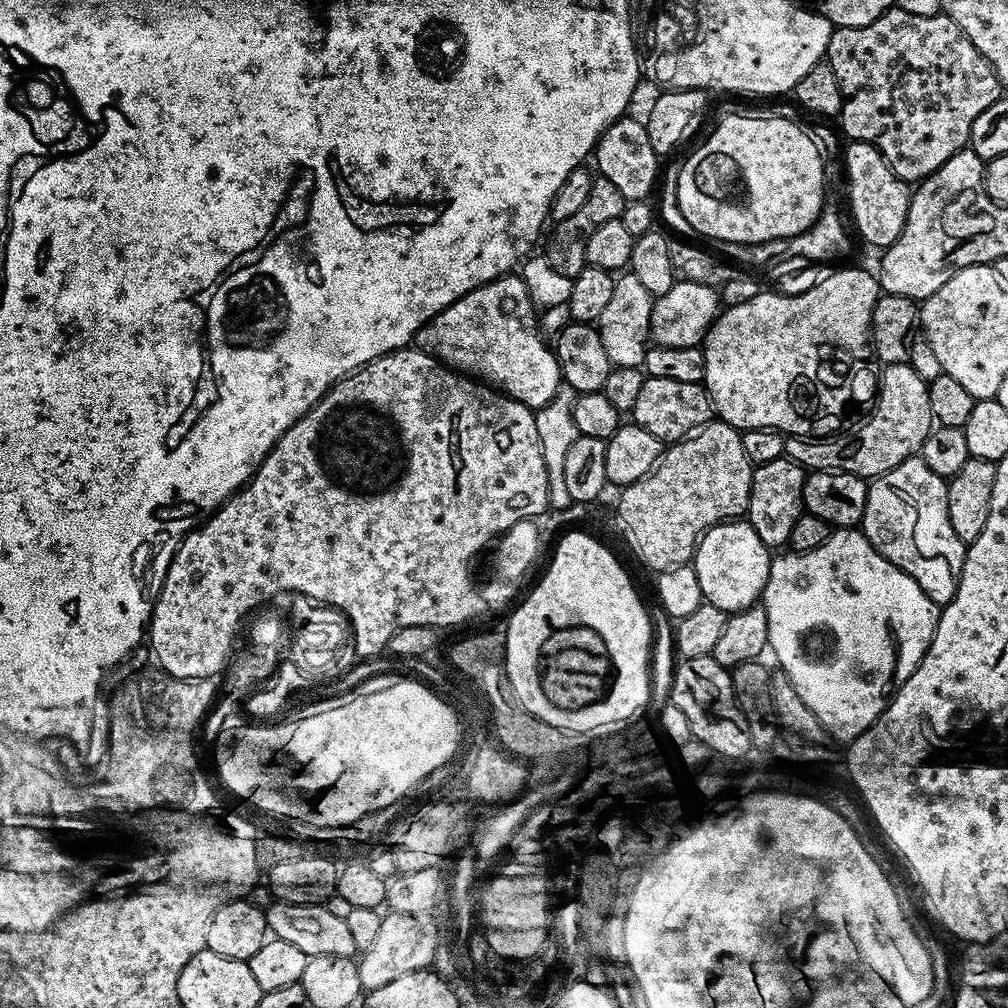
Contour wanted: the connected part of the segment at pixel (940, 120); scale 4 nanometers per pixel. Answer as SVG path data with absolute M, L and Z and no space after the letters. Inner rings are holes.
M893 6L887 12L883 12L874 22L870 22L870 26L836 28L828 43L826 62L834 70L834 74L838 78L840 89L844 95L844 105L838 117L841 130L848 135L847 139L849 141L861 140L867 144L873 144L882 154L884 161L887 162L889 170L899 180L905 182L919 182L926 179L930 173L939 170L955 152L962 151L969 141L971 141L974 118L978 118L978 114L982 114L982 110L986 110L986 106L990 106L993 102L999 100L1002 95L1002 85L1000 79L996 76L995 70L992 69L990 62L985 56L972 45L970 38L966 38L966 34L958 25L951 22L939 24L938 21L939 19L925 19L925 17L918 14L910 14L899 6Z

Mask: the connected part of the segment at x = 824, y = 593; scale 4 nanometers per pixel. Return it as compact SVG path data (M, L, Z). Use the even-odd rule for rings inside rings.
M841 528L833 531L818 550L777 555L764 587L762 603L768 619L768 648L780 663L777 664L779 671L788 675L788 681L829 737L836 739L837 736L843 742L855 740L880 719L886 701L898 687L896 672L911 672L936 632L938 605L921 590L914 577L891 564L884 554L863 531ZM816 624L824 624L824 628L836 632L836 656L832 656L828 664L808 664L808 660L800 656L800 632L804 632L804 628L816 628Z

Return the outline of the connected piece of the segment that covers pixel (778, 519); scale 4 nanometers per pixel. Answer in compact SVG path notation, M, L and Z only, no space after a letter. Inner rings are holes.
M785 455L774 462L757 464L753 467L746 519L750 526L754 526L754 534L762 538L762 542L769 550L780 550L787 545L790 530L794 530L794 522L798 522L798 518L804 512L802 486L805 475L806 469Z

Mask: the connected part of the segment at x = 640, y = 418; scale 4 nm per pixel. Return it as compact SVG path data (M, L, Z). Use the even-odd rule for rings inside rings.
M648 376L642 382L638 400L630 411L631 423L642 426L642 430L650 430L650 434L664 441L665 445L684 439L703 424L707 424L713 416L712 400L708 397L708 390L703 383L677 382L675 378L653 376Z

